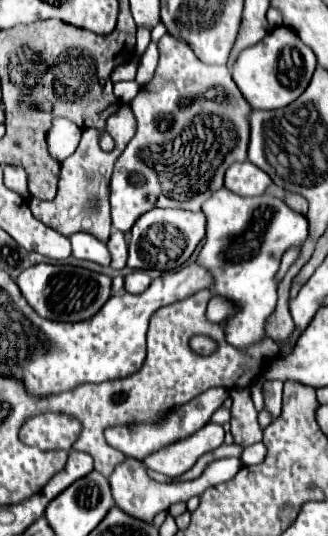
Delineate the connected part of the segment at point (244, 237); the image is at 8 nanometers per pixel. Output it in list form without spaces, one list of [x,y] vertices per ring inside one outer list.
[[[228,189],[216,191],[202,205],[202,211],[208,219],[208,231],[198,263],[214,275],[214,287],[210,287],[210,291],[238,305],[238,313],[226,321],[226,341],[234,347],[248,347],[264,337],[264,323],[276,307],[276,273],[280,259],[288,249],[306,241],[308,221],[270,193],[240,197]]]

